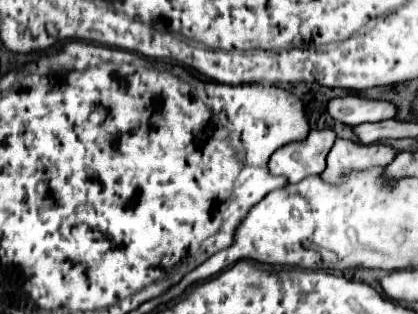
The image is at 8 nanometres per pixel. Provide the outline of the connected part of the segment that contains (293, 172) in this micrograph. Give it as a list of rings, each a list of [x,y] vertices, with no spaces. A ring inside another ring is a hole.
[[[312,129],[300,143],[290,143],[270,157],[270,173],[284,175],[290,183],[298,183],[308,175],[318,175],[326,167],[326,155],[336,141],[332,129]]]

